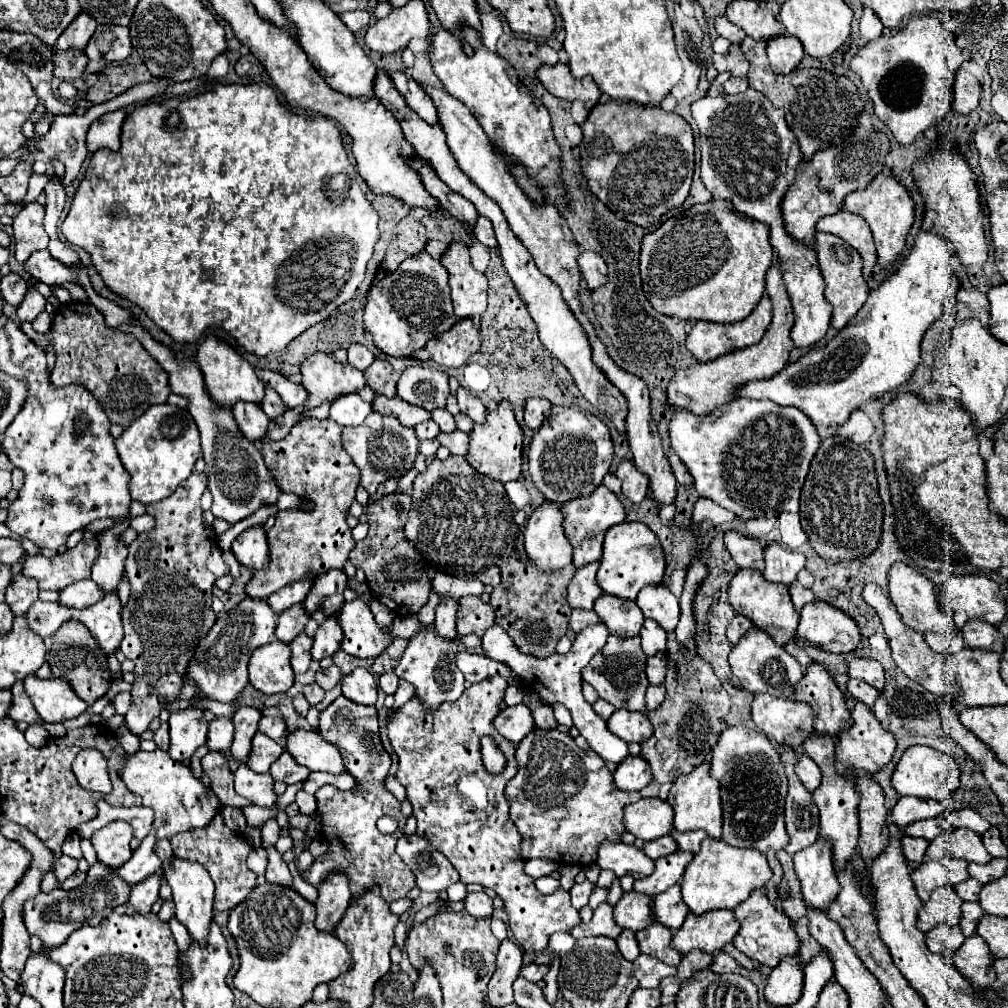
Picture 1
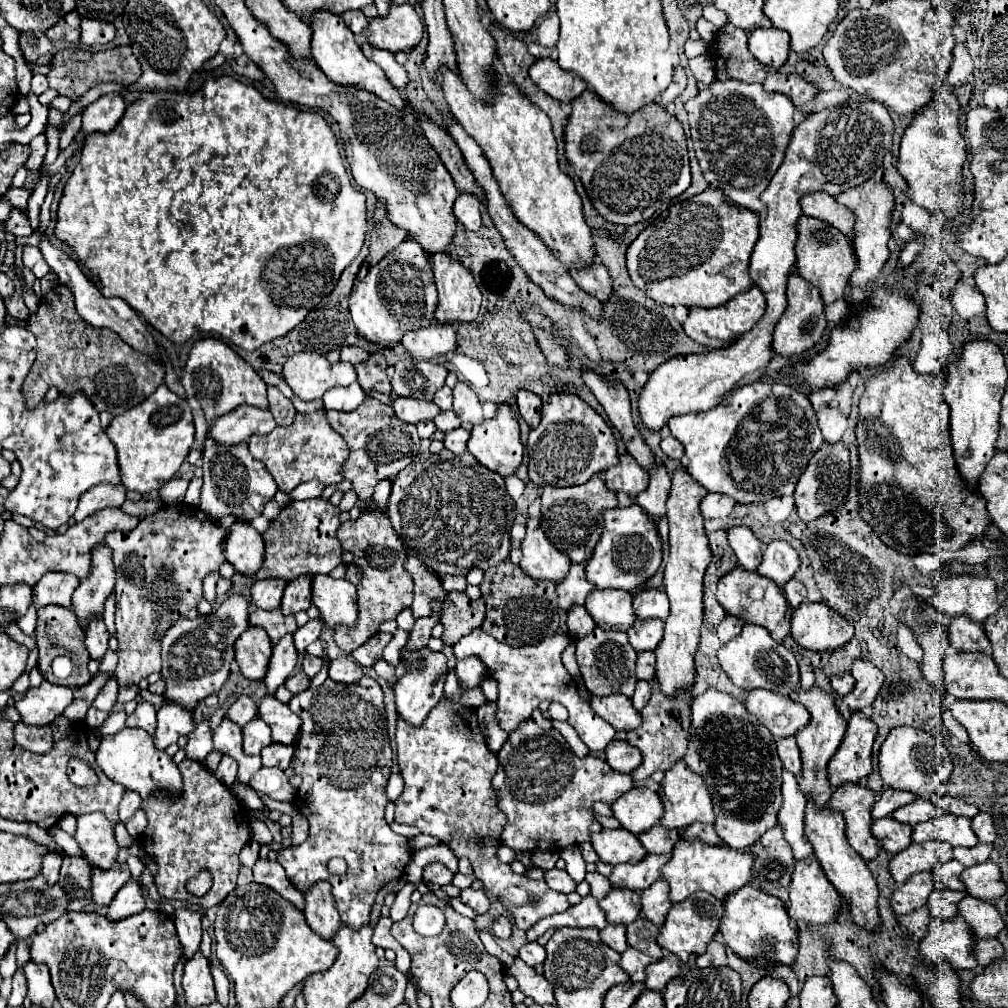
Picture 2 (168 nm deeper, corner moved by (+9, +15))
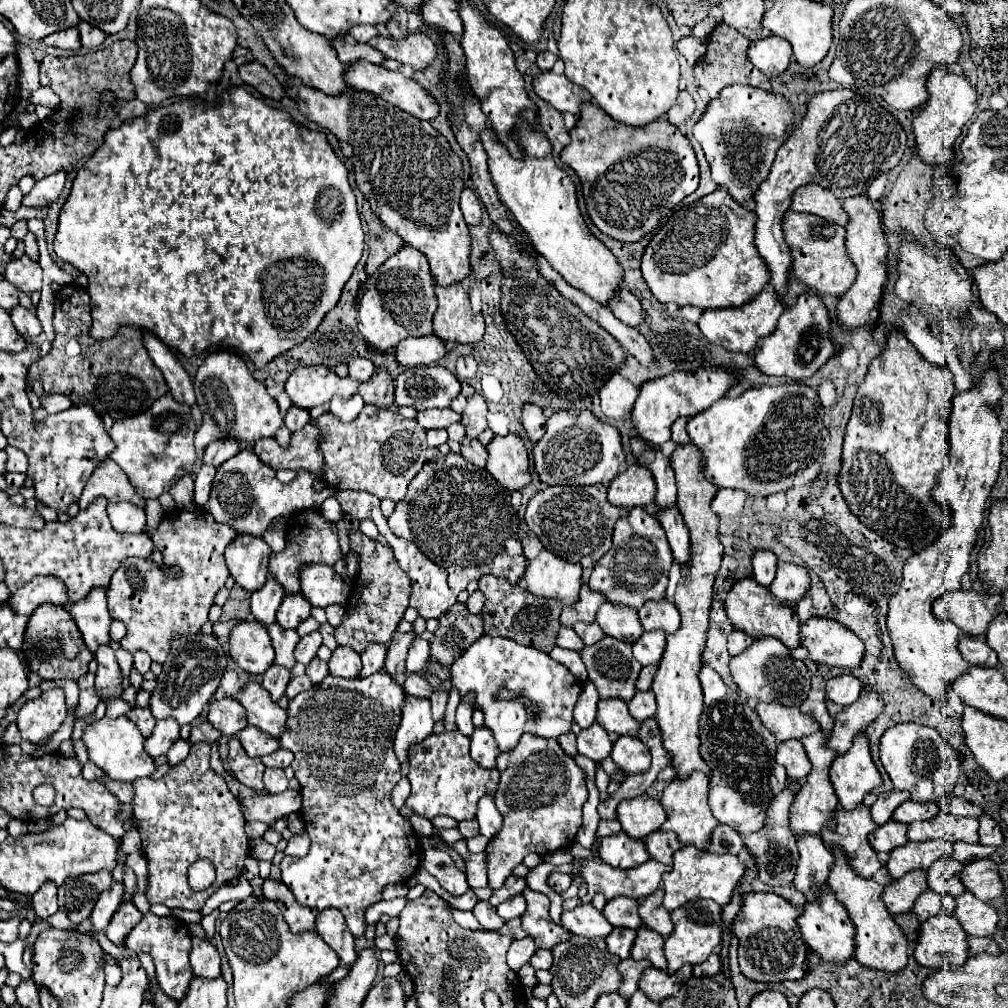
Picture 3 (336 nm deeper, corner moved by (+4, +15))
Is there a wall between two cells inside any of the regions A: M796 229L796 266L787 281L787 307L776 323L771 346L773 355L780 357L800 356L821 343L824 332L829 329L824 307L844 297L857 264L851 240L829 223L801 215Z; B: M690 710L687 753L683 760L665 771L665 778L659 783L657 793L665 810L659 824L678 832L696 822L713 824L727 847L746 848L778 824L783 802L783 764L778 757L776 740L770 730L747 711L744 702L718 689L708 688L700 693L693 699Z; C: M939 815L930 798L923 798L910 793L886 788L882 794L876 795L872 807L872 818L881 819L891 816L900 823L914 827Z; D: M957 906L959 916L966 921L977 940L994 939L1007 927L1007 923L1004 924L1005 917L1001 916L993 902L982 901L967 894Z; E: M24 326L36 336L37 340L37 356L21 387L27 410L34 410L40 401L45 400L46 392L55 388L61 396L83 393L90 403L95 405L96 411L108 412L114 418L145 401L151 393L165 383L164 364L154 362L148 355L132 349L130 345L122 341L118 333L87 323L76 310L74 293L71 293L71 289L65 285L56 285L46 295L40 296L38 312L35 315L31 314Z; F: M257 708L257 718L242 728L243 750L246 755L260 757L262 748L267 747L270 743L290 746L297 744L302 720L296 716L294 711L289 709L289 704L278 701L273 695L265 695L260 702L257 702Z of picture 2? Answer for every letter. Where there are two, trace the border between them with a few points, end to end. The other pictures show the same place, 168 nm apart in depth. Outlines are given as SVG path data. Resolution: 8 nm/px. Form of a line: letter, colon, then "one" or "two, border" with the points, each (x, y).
A: two, border (794, 273), (808, 281), (819, 292), (824, 306)
B: two, border (683, 759), (705, 784), (713, 804), (713, 824)
C: two, border (916, 798), (900, 806), (891, 816)
D: one
E: one
F: two, border (257, 718), (261, 718), (267, 724), (273, 742)

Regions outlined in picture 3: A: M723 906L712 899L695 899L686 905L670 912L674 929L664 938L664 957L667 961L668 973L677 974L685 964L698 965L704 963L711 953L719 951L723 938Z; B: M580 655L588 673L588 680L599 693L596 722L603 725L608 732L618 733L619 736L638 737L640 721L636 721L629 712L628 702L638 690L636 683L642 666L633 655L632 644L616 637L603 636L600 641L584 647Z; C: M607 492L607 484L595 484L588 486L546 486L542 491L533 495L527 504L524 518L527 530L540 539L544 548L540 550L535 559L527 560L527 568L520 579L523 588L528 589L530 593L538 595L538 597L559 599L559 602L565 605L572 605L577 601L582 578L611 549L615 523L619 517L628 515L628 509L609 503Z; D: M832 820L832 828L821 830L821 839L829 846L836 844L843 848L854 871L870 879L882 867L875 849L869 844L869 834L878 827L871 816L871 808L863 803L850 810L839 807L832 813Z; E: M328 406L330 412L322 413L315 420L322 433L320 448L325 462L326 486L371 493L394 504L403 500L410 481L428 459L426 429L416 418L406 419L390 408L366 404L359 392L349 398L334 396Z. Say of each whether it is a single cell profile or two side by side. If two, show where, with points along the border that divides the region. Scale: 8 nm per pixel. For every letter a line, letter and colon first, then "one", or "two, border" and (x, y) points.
A: one
B: two, border (600, 700), (618, 697), (627, 702)
C: two, border (544, 548), (546, 547), (558, 556), (571, 562), (578, 562), (586, 571)
D: one
E: two, border (365, 403), (356, 417), (349, 421), (344, 421), (333, 412), (329, 412)

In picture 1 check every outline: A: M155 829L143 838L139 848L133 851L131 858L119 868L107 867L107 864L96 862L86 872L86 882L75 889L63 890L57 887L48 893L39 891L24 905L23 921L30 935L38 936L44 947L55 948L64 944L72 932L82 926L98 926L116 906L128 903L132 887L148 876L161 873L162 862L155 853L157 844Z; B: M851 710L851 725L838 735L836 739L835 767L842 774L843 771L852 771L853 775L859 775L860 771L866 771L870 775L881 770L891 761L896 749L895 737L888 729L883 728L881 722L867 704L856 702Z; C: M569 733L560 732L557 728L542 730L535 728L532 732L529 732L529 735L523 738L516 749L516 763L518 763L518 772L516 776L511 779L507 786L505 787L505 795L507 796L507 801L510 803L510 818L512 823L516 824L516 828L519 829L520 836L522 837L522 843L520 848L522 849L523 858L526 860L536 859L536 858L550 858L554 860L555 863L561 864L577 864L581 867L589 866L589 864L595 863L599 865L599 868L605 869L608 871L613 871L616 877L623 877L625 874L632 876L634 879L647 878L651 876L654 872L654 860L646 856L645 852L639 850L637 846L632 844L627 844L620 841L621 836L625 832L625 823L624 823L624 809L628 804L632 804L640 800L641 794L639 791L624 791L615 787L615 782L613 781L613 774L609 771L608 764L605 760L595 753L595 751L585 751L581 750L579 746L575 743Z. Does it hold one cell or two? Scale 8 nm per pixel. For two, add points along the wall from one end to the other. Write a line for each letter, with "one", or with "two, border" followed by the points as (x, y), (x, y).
A: two, border (116, 869), (115, 873), (125, 883), (127, 882), (132, 886)
B: one
C: two, border (619, 841), (604, 840), (598, 846), (596, 861)

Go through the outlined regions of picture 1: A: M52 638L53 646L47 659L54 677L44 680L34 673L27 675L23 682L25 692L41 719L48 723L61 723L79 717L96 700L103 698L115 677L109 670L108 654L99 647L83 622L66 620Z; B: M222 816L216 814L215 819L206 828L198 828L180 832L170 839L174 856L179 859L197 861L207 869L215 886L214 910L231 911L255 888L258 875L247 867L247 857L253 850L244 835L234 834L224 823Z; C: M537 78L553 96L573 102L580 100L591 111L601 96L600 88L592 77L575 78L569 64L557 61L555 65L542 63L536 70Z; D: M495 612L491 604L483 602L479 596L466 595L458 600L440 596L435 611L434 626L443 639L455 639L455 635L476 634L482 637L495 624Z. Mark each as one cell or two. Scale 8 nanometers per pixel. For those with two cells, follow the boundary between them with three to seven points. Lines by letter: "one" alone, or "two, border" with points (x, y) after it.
A: two, border (54, 677), (61, 676), (64, 678), (72, 687), (72, 690), (88, 706)
B: one
C: one
D: two, border (458, 601), (455, 616), (455, 631), (457, 634)

